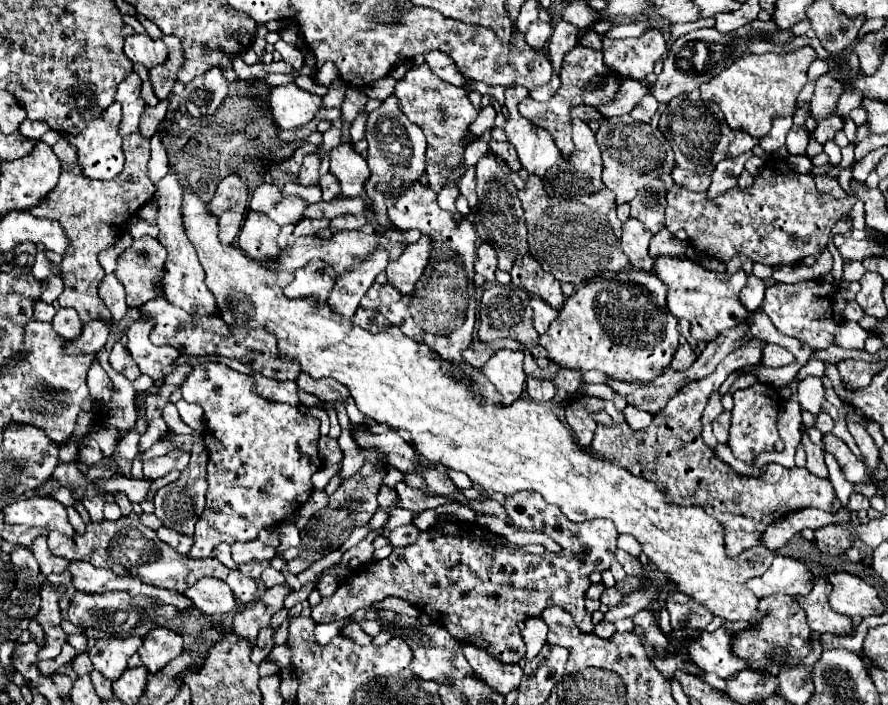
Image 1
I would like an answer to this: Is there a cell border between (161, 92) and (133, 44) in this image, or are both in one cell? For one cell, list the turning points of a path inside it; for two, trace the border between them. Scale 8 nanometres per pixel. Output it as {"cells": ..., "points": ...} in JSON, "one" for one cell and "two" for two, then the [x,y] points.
{"cells":"two","points":[[150,70],[154,69],[155,67],[158,67],[159,65],[162,65],[167,60],[168,49],[165,43],[163,43],[162,39]]}

